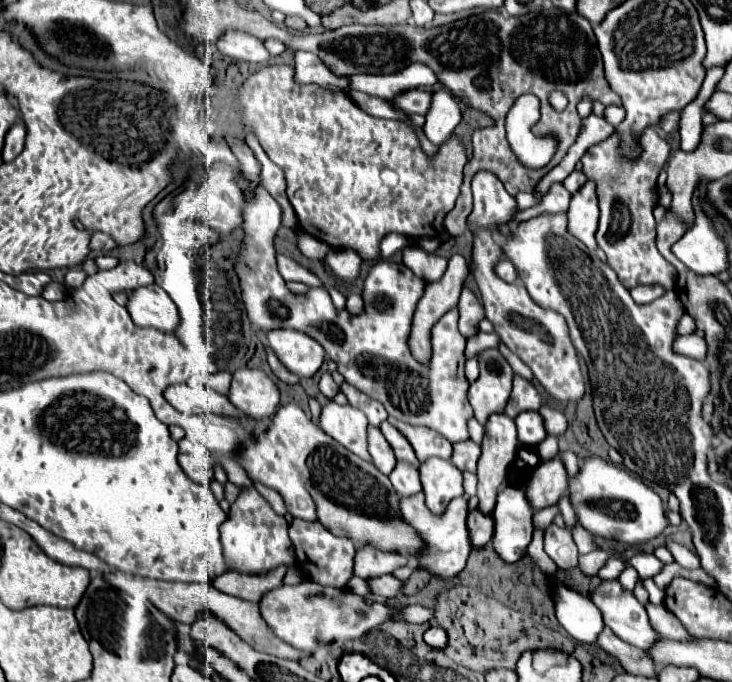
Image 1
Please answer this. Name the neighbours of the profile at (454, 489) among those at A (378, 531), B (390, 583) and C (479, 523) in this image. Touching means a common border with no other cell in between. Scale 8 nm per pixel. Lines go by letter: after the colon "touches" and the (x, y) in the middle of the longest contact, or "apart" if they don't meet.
A: apart
B: apart
C: apart

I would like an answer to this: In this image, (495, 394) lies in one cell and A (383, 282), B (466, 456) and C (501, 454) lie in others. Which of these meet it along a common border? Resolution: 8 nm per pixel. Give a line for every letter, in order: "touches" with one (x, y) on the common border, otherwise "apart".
A: touches (469, 400)
B: apart
C: touches (490, 415)

